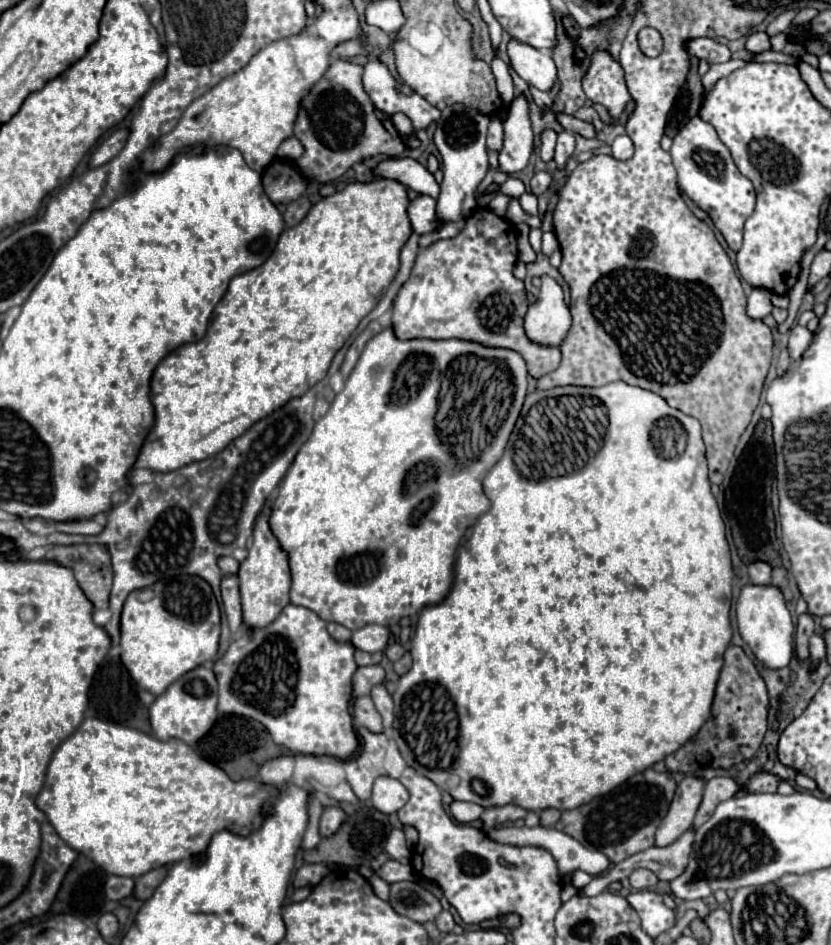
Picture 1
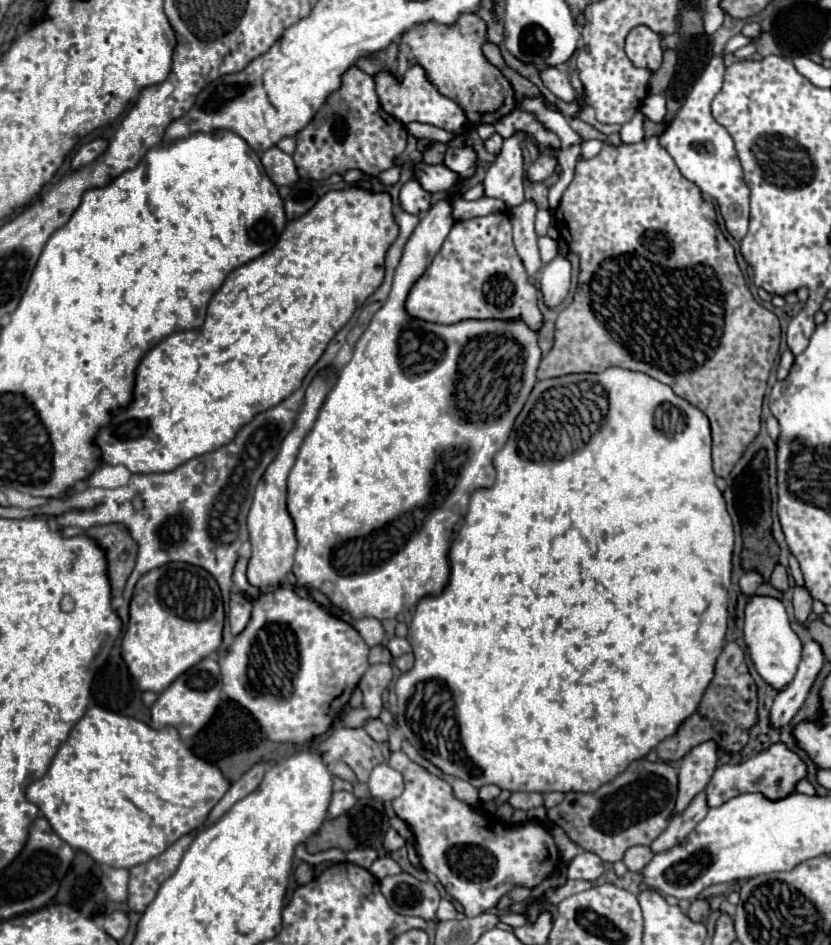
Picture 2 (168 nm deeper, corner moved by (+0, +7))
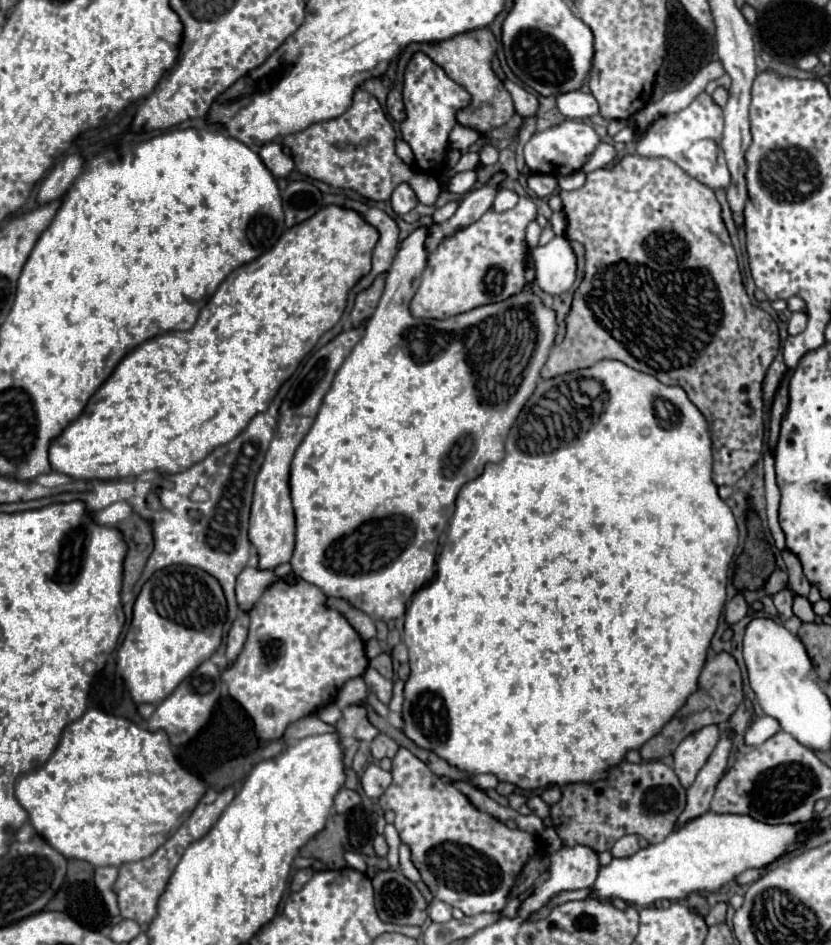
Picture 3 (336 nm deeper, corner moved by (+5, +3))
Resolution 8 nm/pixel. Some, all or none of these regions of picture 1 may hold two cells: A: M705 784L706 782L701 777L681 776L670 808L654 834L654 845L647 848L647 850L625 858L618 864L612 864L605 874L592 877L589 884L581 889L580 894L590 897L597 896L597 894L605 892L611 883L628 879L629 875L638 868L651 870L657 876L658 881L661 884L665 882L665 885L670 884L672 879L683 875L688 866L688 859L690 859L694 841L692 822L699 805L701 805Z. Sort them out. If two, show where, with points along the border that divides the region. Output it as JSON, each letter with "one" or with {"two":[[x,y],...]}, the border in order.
{"A":{"two":[[691,829],[687,829],[669,845],[653,845]]}}

